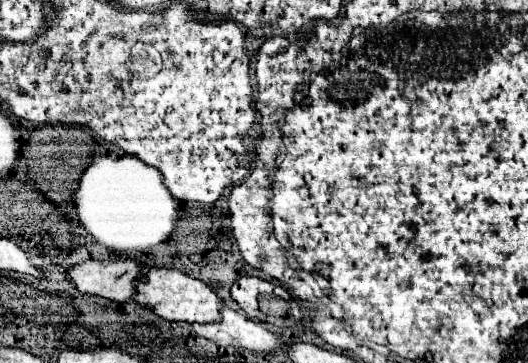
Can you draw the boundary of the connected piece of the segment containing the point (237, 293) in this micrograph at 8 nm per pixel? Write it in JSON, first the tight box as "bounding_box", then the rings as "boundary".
{"bounding_box":[231,277,291,321],"boundary":[[[259,277],[237,279],[235,285],[231,287],[231,295],[249,317],[259,319],[259,321],[265,319],[265,315],[261,315],[261,311],[257,307],[259,295],[277,295],[277,297],[283,297],[283,299],[291,299],[291,293],[285,287],[273,285],[271,281],[265,281],[265,279],[259,279]]]}

